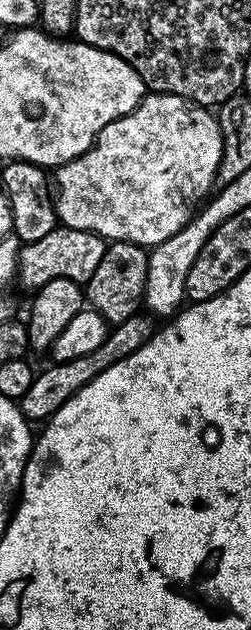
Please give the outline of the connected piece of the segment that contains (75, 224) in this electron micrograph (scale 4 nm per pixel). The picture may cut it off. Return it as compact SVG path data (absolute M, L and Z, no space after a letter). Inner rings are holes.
M160 93L146 94L138 107L133 108L131 113L119 115L117 118L111 120L106 127L103 127L92 145L90 145L84 153L56 168L55 206L60 226L79 229L80 231L90 231L91 233L101 236L101 238L106 241L138 243L140 247L152 249L156 247L158 243L167 241L167 237L179 233L179 229L183 229L186 223L189 222L198 204L210 194L209 186L211 188L214 186L222 149L223 137L221 136L221 130L217 124L217 116L212 110L199 107L196 103L190 103L188 99L184 99L178 95L162 95Z

